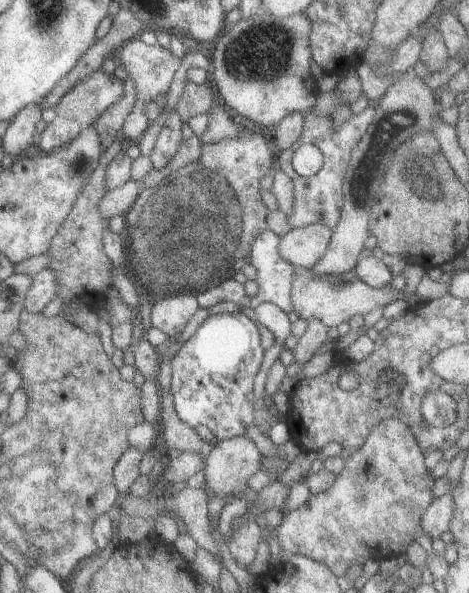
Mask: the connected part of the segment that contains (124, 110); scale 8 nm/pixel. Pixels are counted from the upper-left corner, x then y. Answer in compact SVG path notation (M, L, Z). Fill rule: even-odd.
M128 77L122 82L123 94L112 105L109 105L93 121L92 127L98 134L102 150L105 150L123 126L125 117L130 113L134 103L134 84Z

